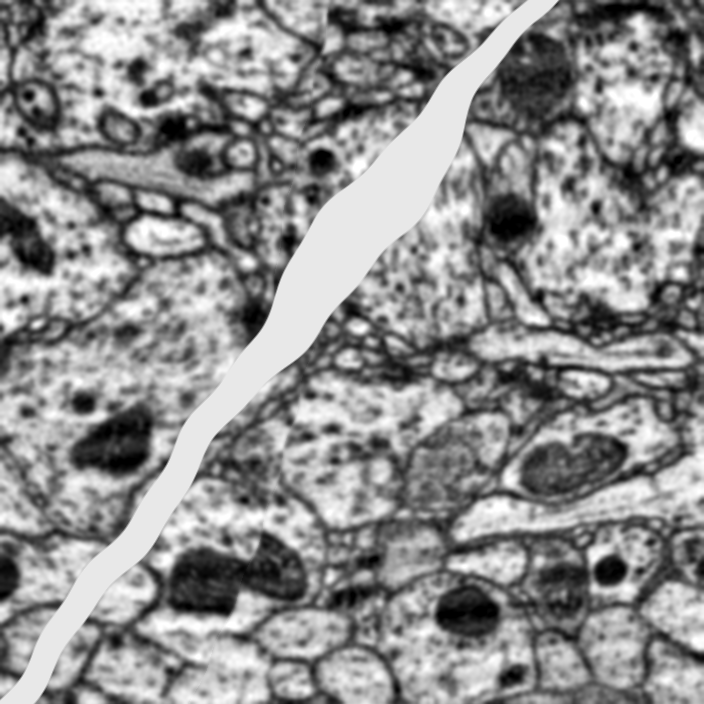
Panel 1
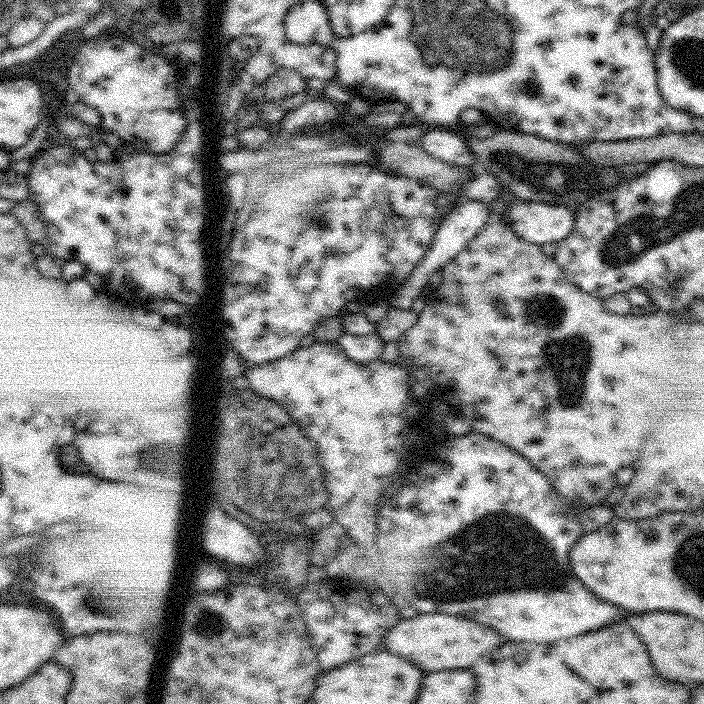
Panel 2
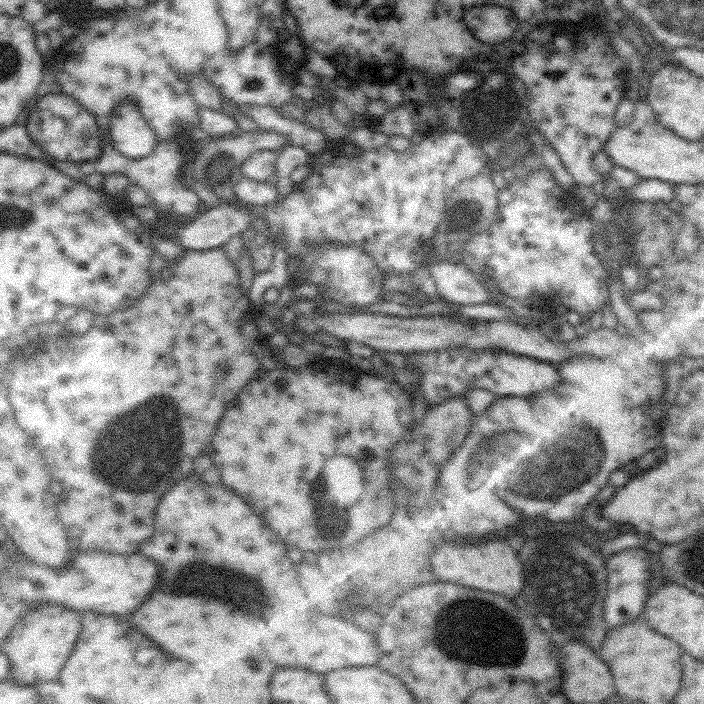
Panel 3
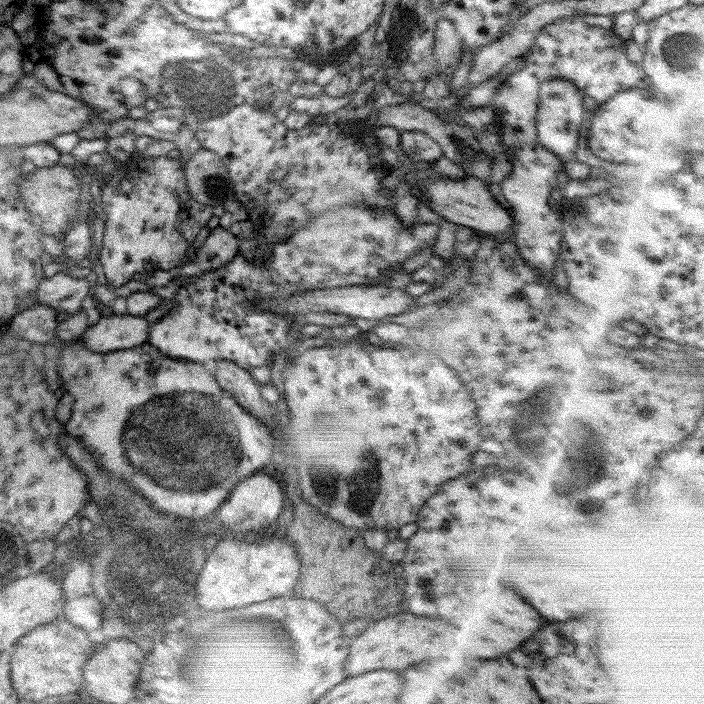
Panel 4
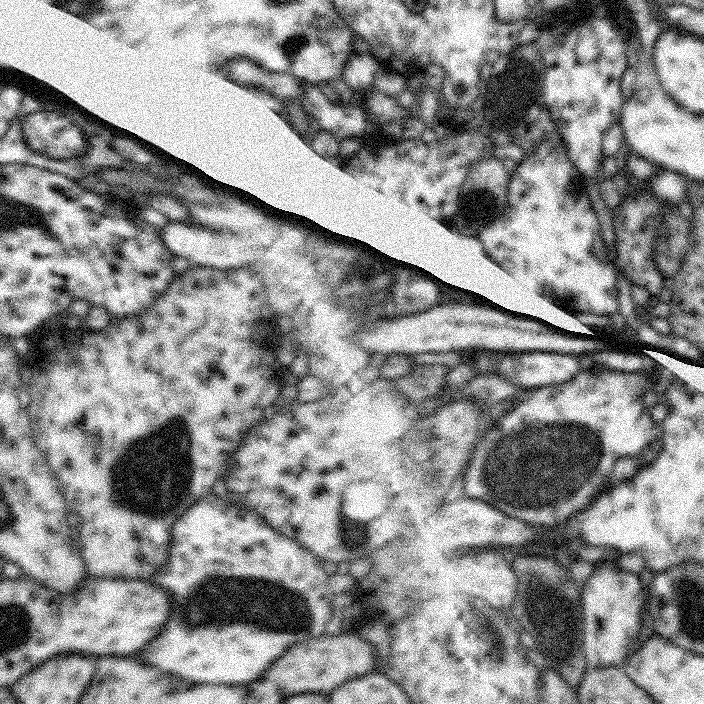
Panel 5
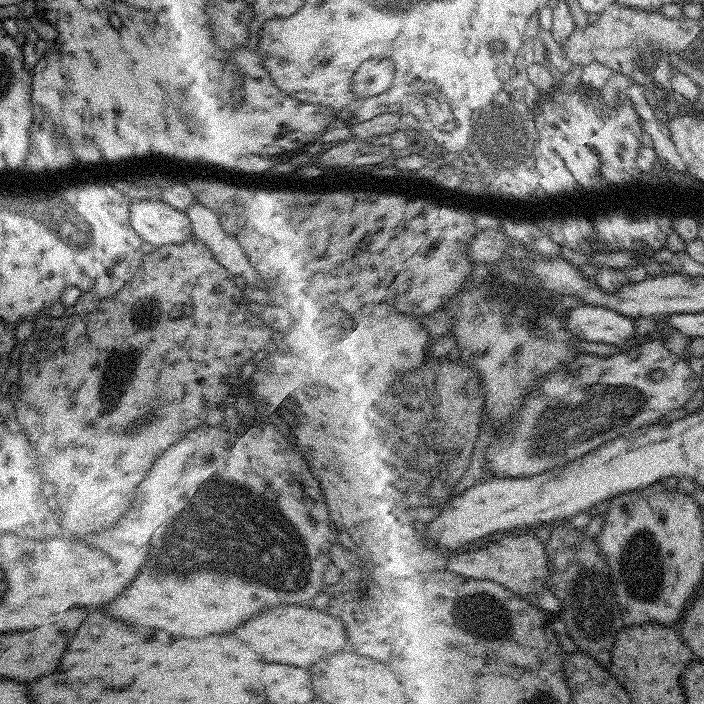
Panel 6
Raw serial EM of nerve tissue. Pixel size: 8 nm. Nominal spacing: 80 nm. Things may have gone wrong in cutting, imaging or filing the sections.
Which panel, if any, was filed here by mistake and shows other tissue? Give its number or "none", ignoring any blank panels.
none

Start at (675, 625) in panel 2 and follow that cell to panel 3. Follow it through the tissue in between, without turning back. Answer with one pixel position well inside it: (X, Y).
(39, 647)

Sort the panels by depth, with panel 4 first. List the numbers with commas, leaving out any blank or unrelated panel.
4, 3, 5, 1, 6, 2

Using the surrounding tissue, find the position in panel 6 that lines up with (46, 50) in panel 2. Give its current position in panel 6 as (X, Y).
(654, 90)

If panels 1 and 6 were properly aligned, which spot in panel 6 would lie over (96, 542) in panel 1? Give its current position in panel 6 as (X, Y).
(97, 550)

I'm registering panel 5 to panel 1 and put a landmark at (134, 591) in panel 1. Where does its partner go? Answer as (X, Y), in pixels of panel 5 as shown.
(130, 616)

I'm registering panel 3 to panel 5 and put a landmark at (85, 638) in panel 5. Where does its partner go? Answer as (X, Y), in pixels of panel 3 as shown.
(65, 598)

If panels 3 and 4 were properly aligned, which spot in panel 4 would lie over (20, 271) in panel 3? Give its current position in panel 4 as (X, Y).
(689, 291)

